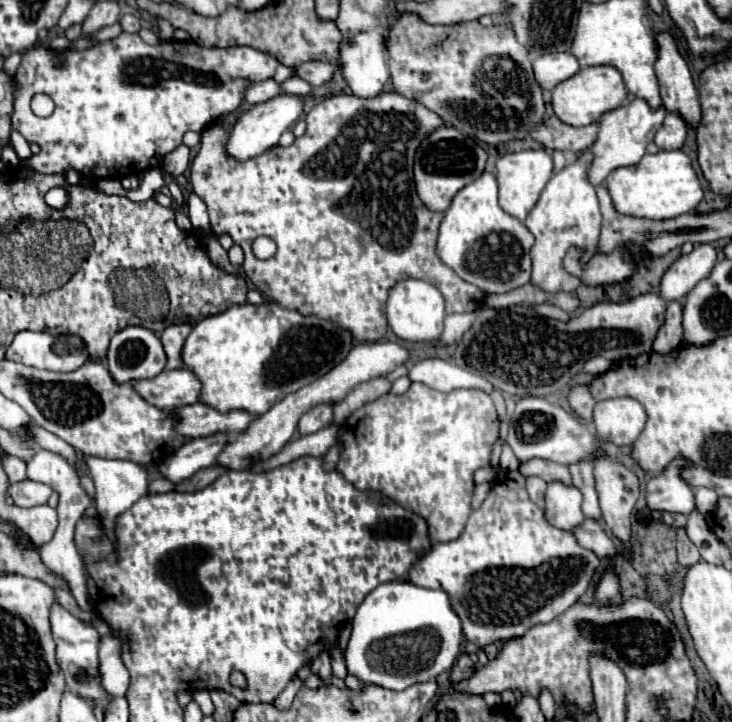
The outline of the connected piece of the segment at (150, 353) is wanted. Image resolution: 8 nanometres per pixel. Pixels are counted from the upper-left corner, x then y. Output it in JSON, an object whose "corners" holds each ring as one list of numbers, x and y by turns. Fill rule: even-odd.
{"corners":[[126,327,116,333,108,349,108,369,118,383,156,377,166,355,156,333,146,327]]}

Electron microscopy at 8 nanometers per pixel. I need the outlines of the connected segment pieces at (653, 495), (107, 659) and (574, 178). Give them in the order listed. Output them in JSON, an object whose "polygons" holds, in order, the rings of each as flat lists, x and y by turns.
{"polygons":[[[676,459,662,475,652,477,646,485,646,507,650,511,672,511,688,515,694,511,694,493,690,485,680,477,680,469,688,465,684,459]],[[106,637,100,645,100,661,102,661,102,685,112,697,126,697,130,685,130,671,122,659,122,645,116,637]],[[584,151,576,161,566,165,560,173,556,173,540,193,538,203,526,217,524,225,536,237,536,243,530,251,532,257,532,277,530,283,546,293,574,293,582,279,568,273,564,269,564,257,570,247,578,247,586,251,586,263,594,257,598,237,600,237,600,207,596,199,594,187,586,181,586,171,590,167,590,151]]]}

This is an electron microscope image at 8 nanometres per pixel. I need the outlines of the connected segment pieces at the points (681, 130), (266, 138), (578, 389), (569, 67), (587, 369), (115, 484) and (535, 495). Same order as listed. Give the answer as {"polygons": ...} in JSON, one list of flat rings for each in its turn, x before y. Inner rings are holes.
{"polygons":[[[666,113,662,127,656,133,656,145,660,149,678,149,686,139,688,125,678,113]],[[288,93,276,95,276,97,268,99,266,103,258,103,254,107,248,107,248,111,242,113,238,117,238,121,234,123,234,129,232,129,230,139,226,143,226,151,240,161,246,161,250,157,264,153,266,149,278,145,280,135,286,129,290,129,300,119,302,113,304,113,304,99,298,95,288,95]],[[574,385,570,391,568,391,568,403,572,407,572,411,584,419,584,421,590,421,592,419,592,409,594,409,594,397,590,395,588,387,586,385]],[[548,53,534,59,534,73,542,89,554,89,580,71,580,63,572,53]],[[592,357,584,365,584,373,588,373,588,375,600,375,604,371,606,371,606,359,604,357]],[[86,457,88,471,96,483,96,509,102,519,102,527,110,541,116,541,114,525,118,515,122,515,128,507,132,507,140,497,148,491,148,469,140,463,128,459,102,459,102,457]],[[528,477,526,479,526,489,530,499,542,509,544,507,544,493,546,493,546,481,542,481,540,477]]]}

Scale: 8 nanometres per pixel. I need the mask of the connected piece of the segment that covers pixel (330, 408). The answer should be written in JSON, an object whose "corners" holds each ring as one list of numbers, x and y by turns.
{"corners":[[320,403,302,415,298,429,300,429,300,435,312,435,332,425,332,421,334,421,334,403]]}

